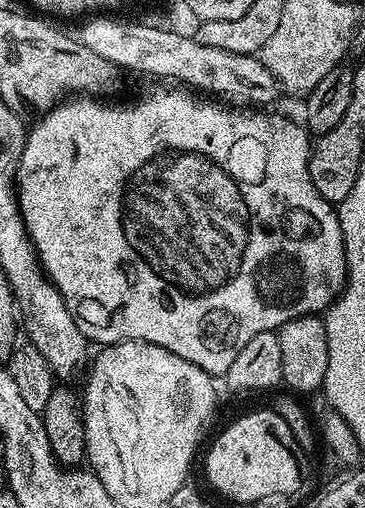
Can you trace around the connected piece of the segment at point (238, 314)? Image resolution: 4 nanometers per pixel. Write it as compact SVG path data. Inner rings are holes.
M182 85L154 86L158 87L152 88L147 95L140 96L135 103L102 103L106 101L99 101L94 97L70 97L45 112L39 118L42 120L35 127L29 128L24 153L20 157L16 180L18 208L22 214L26 231L30 235L31 241L34 242L34 250L38 253L38 261L41 263L43 271L46 272L47 279L62 294L76 325L80 325L80 333L84 333L87 340L94 342L95 339L98 345L109 345L123 343L129 339L140 339L144 343L160 345L164 349L168 349L168 353L176 353L176 357L184 357L184 361L192 361L192 365L204 369L204 373L208 373L212 377L222 377L232 365L232 361L236 361L236 353L240 353L240 349L244 349L244 345L248 345L248 341L252 341L252 337L256 337L256 333L261 331L277 332L278 328L283 327L284 324L296 317L318 315L325 312L326 308L341 295L342 288L346 286L346 250L344 249L344 239L340 233L340 221L335 204L324 201L324 197L320 197L320 193L316 193L316 185L312 185L312 177L310 176L312 139L307 128L301 122L298 122L299 124L293 123L292 120L285 119L282 115L249 115L246 112L249 110L246 109L229 111L226 107L217 107L214 104L217 102L196 97L193 90Z

